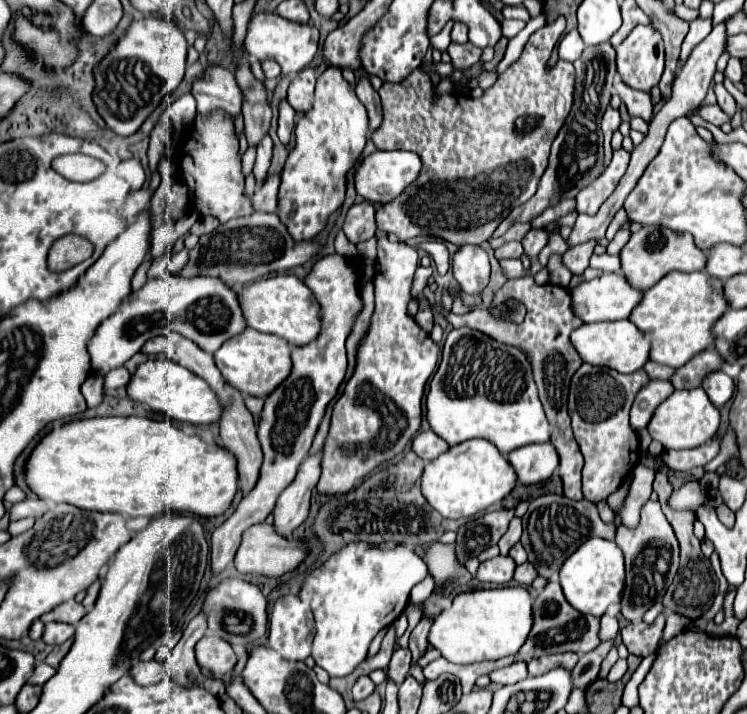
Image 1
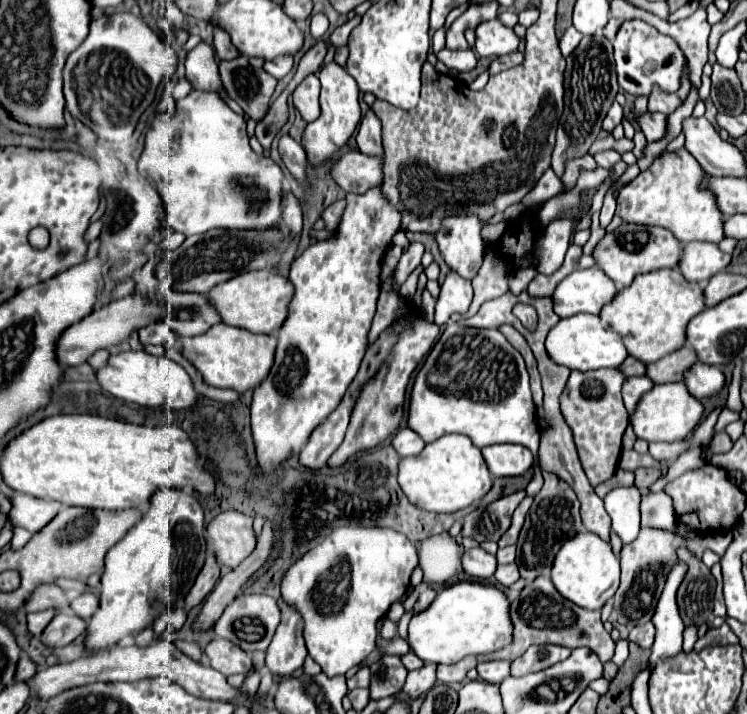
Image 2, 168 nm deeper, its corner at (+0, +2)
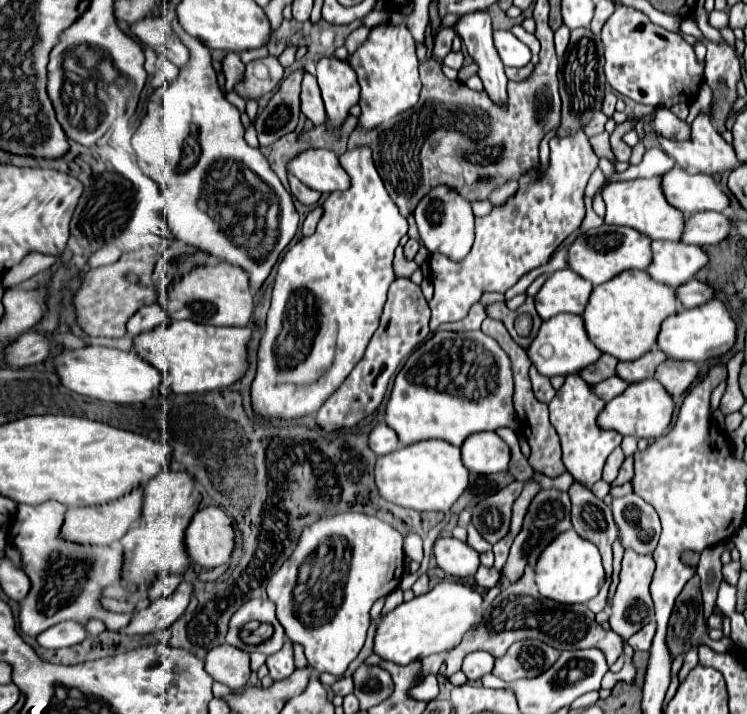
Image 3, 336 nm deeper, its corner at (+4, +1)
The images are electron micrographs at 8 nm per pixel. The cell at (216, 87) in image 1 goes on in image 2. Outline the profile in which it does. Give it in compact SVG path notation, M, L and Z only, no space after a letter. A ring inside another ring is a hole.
M200 42L196 48L192 48L186 54L186 78L190 80L192 88L206 90L206 92L218 92L222 86L220 74L218 74L218 62L214 56L214 48Z

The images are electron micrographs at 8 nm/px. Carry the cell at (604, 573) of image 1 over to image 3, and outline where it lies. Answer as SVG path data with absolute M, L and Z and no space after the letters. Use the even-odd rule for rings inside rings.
M576 531L562 533L544 549L540 561L536 563L536 585L540 593L548 599L572 605L572 603L588 603L598 595L600 587L606 583L606 573L602 567L600 551L594 543L582 539Z

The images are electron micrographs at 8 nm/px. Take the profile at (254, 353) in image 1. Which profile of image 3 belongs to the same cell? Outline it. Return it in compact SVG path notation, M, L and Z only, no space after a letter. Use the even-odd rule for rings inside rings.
M172 321L154 329L154 333L134 337L134 351L164 375L172 373L170 389L174 393L206 393L226 389L246 375L250 341L252 329L248 327L212 327L192 321Z

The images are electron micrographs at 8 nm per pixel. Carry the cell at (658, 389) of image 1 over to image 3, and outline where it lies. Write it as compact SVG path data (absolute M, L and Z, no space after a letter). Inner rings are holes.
M610 377L610 379L594 385L594 389L596 389L598 397L602 397L604 401L612 401L612 399L618 397L620 393L624 393L628 385L630 385L630 383L624 381L624 379L620 379L620 377Z

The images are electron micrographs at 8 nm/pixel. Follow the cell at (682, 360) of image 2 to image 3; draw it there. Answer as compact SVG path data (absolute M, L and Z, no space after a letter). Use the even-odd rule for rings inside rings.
M652 349L652 353L646 353L644 357L630 361L630 363L618 363L618 377L622 377L628 383L638 383L644 379L654 377L656 369L660 363L664 363L668 359L666 353L662 353L660 349Z

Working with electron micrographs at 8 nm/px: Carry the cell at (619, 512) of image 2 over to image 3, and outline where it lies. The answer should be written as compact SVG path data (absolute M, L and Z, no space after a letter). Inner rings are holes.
M620 537L616 539L616 543L612 544L613 551L613 572L612 572L612 582L608 591L608 600L611 601L616 587L619 583L619 573L621 570L621 561L624 555L624 545L622 545L622 541L620 541Z

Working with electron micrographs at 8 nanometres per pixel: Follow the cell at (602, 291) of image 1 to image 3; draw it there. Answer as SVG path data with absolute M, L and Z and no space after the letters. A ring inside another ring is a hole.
M572 269L556 271L548 277L536 295L536 311L542 319L550 319L558 313L584 313L592 295L592 283Z

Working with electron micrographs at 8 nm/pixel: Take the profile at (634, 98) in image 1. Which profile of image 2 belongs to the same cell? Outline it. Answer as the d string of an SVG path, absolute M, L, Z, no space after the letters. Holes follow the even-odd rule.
M646 112L644 116L638 118L638 124L646 136L648 142L652 140L662 140L666 136L664 128L666 128L666 116L660 116L660 114L650 114Z

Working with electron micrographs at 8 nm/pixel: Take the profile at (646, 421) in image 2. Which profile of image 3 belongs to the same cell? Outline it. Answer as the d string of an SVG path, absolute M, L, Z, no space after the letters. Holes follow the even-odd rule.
M648 379L644 383L632 383L620 397L608 401L608 405L604 407L604 413L600 413L598 417L598 425L638 439L640 437L658 439L668 431L674 411L676 411L676 405L672 395L656 379Z

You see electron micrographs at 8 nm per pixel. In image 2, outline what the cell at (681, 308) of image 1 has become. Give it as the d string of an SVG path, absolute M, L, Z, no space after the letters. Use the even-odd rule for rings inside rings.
M662 268L656 272L640 274L628 288L618 290L616 296L608 304L604 304L600 318L610 330L624 336L624 346L628 348L630 356L638 358L644 364L650 364L684 344L686 324L702 310L702 288L680 276L676 268Z

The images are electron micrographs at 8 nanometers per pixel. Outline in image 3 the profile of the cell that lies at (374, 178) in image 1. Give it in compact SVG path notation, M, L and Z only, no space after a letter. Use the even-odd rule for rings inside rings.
M304 149L288 163L286 169L304 181L304 185L320 193L350 189L350 175L328 149Z

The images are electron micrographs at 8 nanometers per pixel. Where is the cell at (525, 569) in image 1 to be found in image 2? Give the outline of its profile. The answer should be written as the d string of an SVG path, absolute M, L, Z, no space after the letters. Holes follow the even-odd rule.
M506 564L506 566L498 566L494 572L494 578L502 584L502 586L510 586L520 578L518 566L516 564Z

